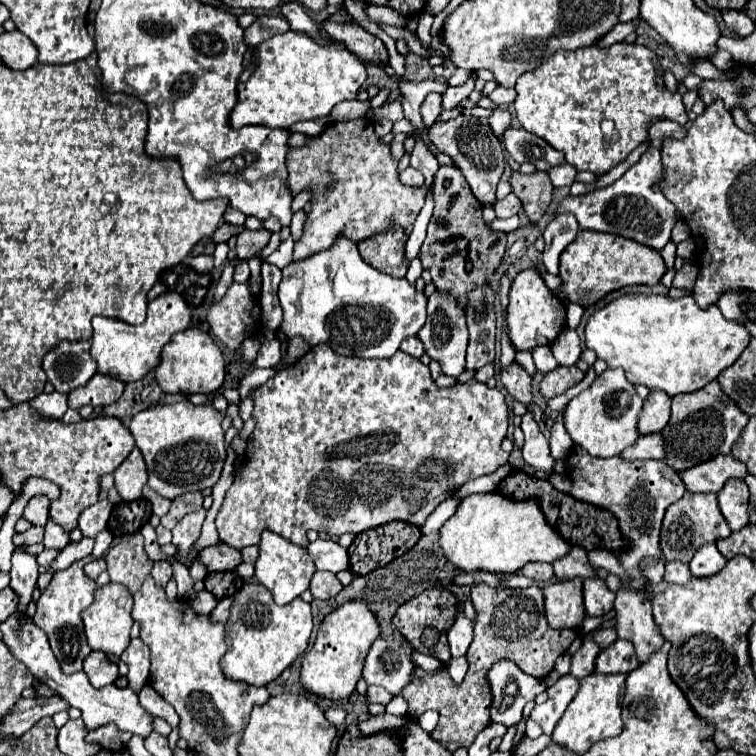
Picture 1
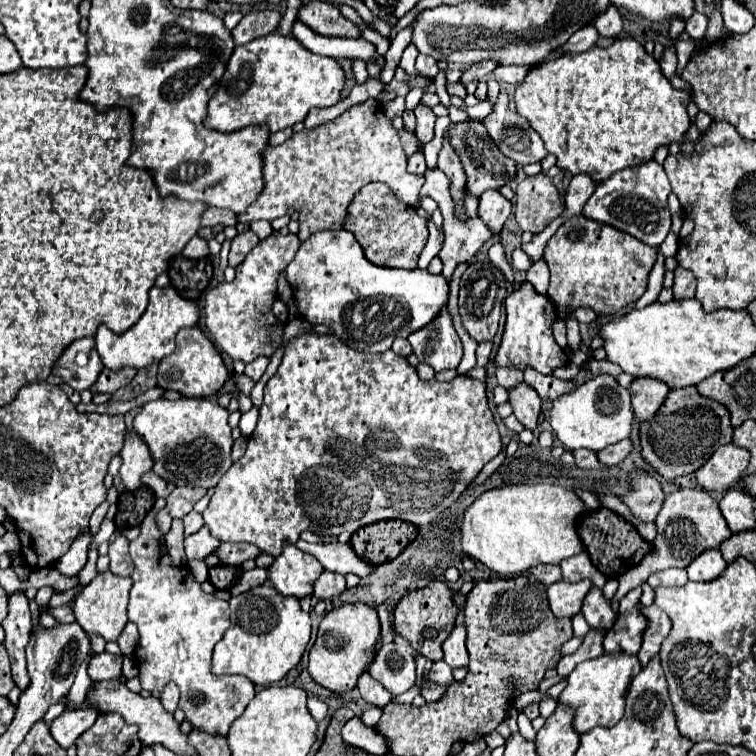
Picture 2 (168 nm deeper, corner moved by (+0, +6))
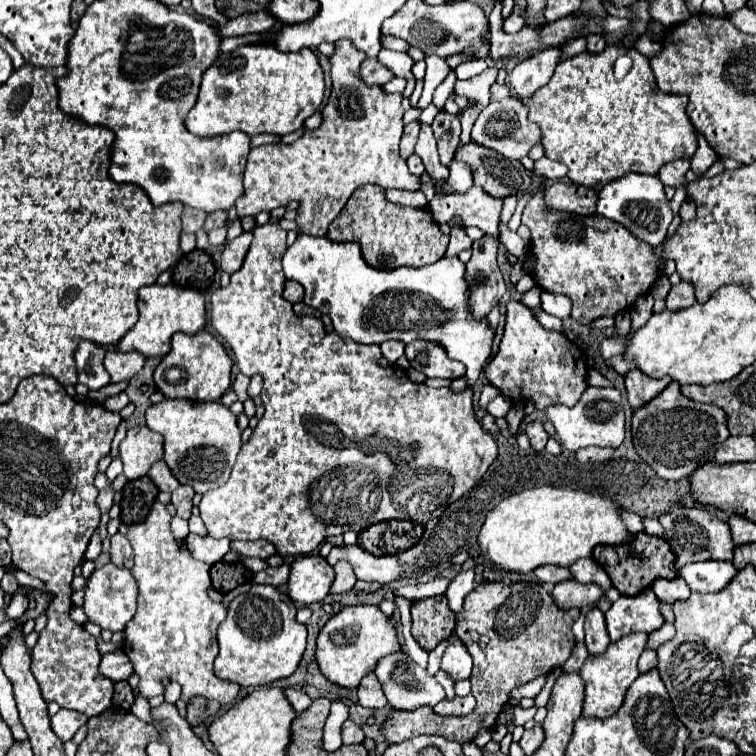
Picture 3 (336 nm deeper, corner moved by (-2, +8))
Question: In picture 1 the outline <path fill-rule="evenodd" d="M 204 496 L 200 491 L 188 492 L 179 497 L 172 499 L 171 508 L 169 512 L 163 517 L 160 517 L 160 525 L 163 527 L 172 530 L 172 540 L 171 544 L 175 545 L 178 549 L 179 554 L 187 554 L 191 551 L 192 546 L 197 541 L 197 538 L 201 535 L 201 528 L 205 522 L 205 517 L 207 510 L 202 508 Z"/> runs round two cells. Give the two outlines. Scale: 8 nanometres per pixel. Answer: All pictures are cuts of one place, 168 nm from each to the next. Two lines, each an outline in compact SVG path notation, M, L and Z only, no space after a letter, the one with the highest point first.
M200 491L188 492L172 499L169 512L160 517L160 525L173 530L185 515L202 508L204 496Z
M198 509L189 513L177 523L172 530L171 544L175 545L179 554L187 554L201 535L201 528L205 522L207 510Z

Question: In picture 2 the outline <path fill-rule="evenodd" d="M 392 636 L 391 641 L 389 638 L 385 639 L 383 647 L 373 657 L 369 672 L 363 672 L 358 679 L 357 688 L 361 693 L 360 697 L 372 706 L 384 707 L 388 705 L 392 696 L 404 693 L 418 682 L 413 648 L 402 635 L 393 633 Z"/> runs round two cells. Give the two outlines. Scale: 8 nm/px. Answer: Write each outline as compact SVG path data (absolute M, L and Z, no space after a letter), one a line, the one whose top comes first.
M393 633L383 642L369 666L369 675L397 696L418 682L414 650L402 635Z
M363 672L359 676L357 688L361 693L361 698L367 701L367 703L372 706L384 707L391 702L392 694L390 691L385 689L384 685L381 685L379 681L373 679L369 672Z

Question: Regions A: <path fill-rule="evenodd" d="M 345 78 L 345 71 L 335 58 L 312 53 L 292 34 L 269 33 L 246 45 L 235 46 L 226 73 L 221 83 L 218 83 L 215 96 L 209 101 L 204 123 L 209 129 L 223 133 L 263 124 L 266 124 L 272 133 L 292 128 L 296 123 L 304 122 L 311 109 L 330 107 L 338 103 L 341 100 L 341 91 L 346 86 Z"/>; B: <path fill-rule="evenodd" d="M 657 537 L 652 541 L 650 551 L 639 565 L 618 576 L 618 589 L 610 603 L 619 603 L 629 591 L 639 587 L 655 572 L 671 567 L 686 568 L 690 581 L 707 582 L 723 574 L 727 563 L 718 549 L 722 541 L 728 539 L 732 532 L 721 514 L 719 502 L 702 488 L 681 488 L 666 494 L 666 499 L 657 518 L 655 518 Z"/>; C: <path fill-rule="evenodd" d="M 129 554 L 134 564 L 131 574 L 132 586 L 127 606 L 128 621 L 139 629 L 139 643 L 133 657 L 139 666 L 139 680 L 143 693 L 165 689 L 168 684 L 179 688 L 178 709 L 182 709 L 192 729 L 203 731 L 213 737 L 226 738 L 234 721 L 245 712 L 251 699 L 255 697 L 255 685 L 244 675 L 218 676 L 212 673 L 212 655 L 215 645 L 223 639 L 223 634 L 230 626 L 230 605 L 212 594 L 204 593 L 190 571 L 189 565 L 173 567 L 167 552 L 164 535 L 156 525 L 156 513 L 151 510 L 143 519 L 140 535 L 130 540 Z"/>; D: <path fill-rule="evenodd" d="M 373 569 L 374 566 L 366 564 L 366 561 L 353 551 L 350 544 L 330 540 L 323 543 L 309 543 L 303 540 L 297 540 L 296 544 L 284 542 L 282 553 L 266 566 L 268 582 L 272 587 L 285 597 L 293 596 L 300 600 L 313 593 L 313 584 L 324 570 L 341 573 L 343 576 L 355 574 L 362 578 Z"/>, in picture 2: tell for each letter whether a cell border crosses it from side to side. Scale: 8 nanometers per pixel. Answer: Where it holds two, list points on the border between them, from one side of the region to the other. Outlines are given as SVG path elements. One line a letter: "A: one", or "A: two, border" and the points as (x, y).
A: one
B: two, border (717, 548), (705, 548), (686, 568)
C: one
D: two, border (295, 545), (310, 553), (323, 570)

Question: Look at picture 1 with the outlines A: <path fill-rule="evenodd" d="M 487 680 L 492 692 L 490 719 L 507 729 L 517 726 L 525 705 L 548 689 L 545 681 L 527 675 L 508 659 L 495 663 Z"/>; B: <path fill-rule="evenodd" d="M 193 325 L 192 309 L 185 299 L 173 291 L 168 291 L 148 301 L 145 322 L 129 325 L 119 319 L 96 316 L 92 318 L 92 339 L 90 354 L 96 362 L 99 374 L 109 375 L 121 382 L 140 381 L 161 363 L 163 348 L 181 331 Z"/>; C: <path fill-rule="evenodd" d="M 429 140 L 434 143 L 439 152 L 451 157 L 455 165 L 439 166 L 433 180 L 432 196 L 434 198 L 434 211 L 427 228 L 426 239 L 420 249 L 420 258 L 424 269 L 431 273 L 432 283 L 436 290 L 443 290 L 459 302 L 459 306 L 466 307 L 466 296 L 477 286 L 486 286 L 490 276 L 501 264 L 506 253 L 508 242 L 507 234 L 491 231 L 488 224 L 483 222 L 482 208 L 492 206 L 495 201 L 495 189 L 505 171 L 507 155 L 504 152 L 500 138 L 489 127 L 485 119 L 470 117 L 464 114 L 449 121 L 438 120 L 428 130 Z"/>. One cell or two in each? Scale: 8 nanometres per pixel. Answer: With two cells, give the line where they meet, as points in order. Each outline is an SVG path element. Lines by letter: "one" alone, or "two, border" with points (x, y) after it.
A: one
B: one
C: two, border (455, 164), (468, 184), (471, 193), (484, 205)

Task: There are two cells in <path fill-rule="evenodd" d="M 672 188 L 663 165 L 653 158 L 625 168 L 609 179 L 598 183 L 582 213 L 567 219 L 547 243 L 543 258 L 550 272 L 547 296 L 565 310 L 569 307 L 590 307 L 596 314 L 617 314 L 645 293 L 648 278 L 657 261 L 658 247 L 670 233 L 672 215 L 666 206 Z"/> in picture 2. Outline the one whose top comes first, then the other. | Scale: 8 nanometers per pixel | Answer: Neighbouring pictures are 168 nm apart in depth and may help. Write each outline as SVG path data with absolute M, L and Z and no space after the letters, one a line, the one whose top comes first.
M653 158L640 164L625 168L609 179L598 183L580 215L587 220L596 221L624 231L650 247L658 248L670 233L672 215L666 206L672 188L663 165Z
M580 214L567 219L547 243L543 258L547 261L550 272L550 284L547 296L565 310L569 307L590 307L596 314L610 316L617 314L631 302L638 301L645 293L648 278L657 261L658 248L635 239L632 235L619 231L615 227L596 221L587 220Z

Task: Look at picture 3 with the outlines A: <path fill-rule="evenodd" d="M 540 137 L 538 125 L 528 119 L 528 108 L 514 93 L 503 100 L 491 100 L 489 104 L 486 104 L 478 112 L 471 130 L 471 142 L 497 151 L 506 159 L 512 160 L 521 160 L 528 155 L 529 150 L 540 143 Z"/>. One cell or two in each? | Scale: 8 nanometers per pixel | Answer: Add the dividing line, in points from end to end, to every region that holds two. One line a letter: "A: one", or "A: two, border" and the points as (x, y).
A: one

